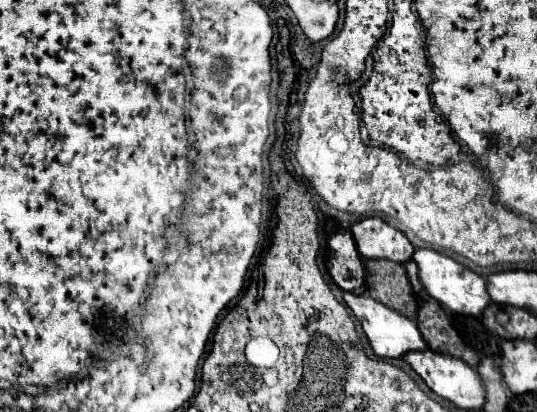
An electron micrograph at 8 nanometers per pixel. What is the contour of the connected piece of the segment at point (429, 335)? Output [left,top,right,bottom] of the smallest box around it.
[404,260,478,366]

